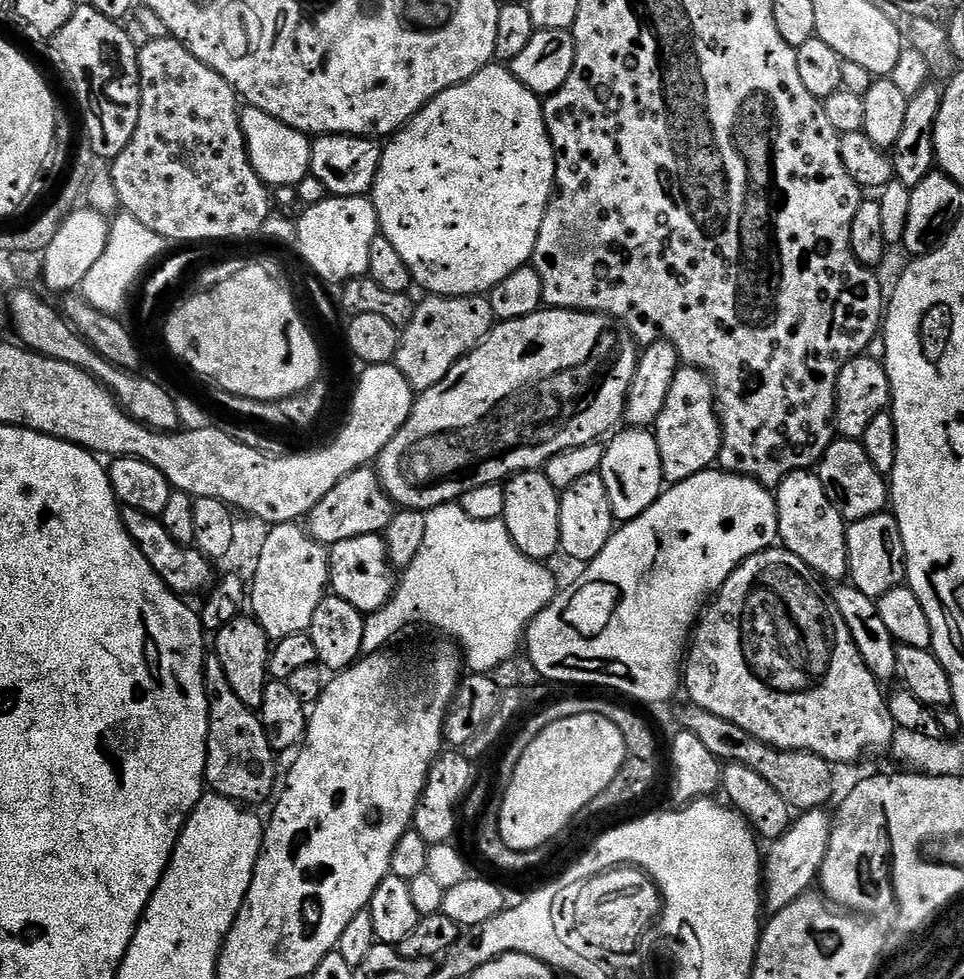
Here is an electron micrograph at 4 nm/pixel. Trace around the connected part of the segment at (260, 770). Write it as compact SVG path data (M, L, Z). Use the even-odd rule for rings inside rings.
M214 654L204 662L204 689L208 699L208 753L204 767L207 787L241 806L256 806L252 804L262 803L278 784L277 757L264 733L264 723L234 694L226 670L222 670L222 662Z

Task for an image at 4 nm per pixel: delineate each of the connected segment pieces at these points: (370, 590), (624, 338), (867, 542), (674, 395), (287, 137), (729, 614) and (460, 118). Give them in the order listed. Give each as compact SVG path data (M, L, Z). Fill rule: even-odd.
M383 535L346 538L346 542L331 545L328 579L334 595L350 602L350 606L354 606L359 612L377 612L382 606L386 606L396 590L398 572L388 561Z
M545 307L526 318L497 323L488 333L488 337L459 360L450 370L450 374L442 378L442 382L430 386L430 390L419 393L415 397L410 418L406 418L402 430L398 430L394 438L390 438L390 442L380 451L375 461L374 471L380 477L380 485L388 493L393 505L400 508L427 510L459 501L460 496L466 494L466 490L474 490L474 486L499 484L520 472L543 469L544 464L550 458L554 458L554 454L578 446L586 446L590 442L607 437L617 427L615 424L619 425L623 421L626 398L630 390L630 382L634 378L637 359L638 345L627 328L621 326L611 316L603 316L600 312L573 312L571 308Z
M885 510L870 518L851 521L848 529L848 574L847 579L862 594L871 600L879 600L882 594L901 587L908 574L906 550L902 542L902 530L895 515Z
M682 366L674 374L666 406L656 419L654 435L660 447L664 479L669 485L681 484L694 474L707 472L720 459L720 417L716 415L716 390L701 368Z
M248 106L241 111L240 125L246 138L246 146L250 154L250 162L262 178L262 182L276 188L295 189L312 171L310 154L312 153L312 140L305 133L283 124L278 118L266 114L262 110Z
M773 546L764 552L748 557L735 568L730 578L716 593L707 605L706 611L699 617L686 652L686 663L682 668L682 688L693 705L710 714L718 714L718 718L726 718L726 722L734 722L734 726L742 726L754 738L766 742L775 748L791 752L813 752L827 760L833 766L852 764L859 756L867 752L876 752L879 748L891 749L892 739L897 729L886 703L886 692L883 692L881 681L862 662L862 654L858 654L858 646L854 646L854 638L850 638L850 630L846 630L846 622L842 614L838 614L838 606L834 606L829 589L822 583L821 577L802 558L789 552L783 546Z
M493 62L466 82L447 88L445 92L435 96L413 120L408 121L383 145L370 199L376 207L379 231L392 243L394 250L398 250L398 255L402 257L402 262L406 262L413 281L417 285L421 284L425 293L434 296L478 296L491 292L494 286L498 286L498 282L502 282L502 278L506 278L506 274L514 274L514 270L525 267L531 261L534 242L538 242L538 230L542 226L548 202L552 199L555 182L556 155L546 130L541 97L522 82L518 82L516 75L507 67Z

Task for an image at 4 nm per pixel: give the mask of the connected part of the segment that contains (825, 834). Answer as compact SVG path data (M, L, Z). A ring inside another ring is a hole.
M824 808L799 813L786 830L786 834L767 845L762 876L766 881L766 908L767 911L769 908L769 913L775 914L790 906L790 902L794 902L811 889L808 888L811 884L813 887L817 883L820 867L830 846L830 834L834 823L833 817L827 816L826 813Z

